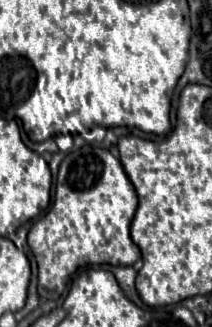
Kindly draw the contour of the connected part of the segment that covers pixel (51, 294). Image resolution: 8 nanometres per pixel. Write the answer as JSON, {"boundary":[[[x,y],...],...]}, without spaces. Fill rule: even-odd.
{"boundary":[[[96,144],[70,150],[60,164],[56,182],[52,208],[28,232],[28,246],[38,265],[37,292],[40,298],[47,300],[60,298],[70,276],[80,266],[132,266],[140,258],[140,248],[130,238],[138,196],[120,160],[114,158],[110,150]]]}

